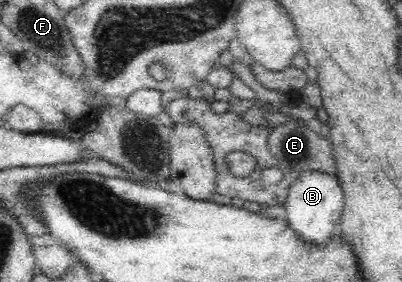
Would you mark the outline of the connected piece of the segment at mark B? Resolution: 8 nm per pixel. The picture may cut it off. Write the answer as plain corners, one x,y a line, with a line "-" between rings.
316,170
299,172
288,192
285,203
288,226
299,238
311,244
327,244
333,236
335,224
339,222
344,208
344,192
336,174
325,174

